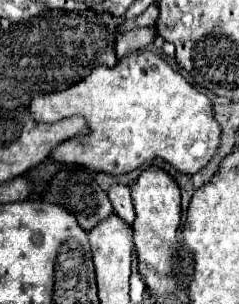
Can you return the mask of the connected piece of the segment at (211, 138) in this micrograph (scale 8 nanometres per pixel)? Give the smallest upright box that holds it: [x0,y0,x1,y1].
[26,51,220,175]

